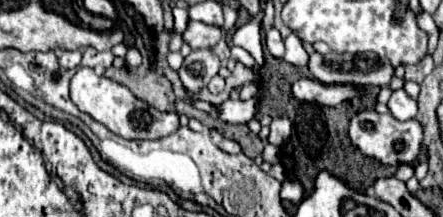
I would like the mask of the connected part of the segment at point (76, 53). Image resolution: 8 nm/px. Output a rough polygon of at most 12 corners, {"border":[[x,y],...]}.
{"border":[[61,50],[59,64],[77,68],[81,64],[81,50]]}

